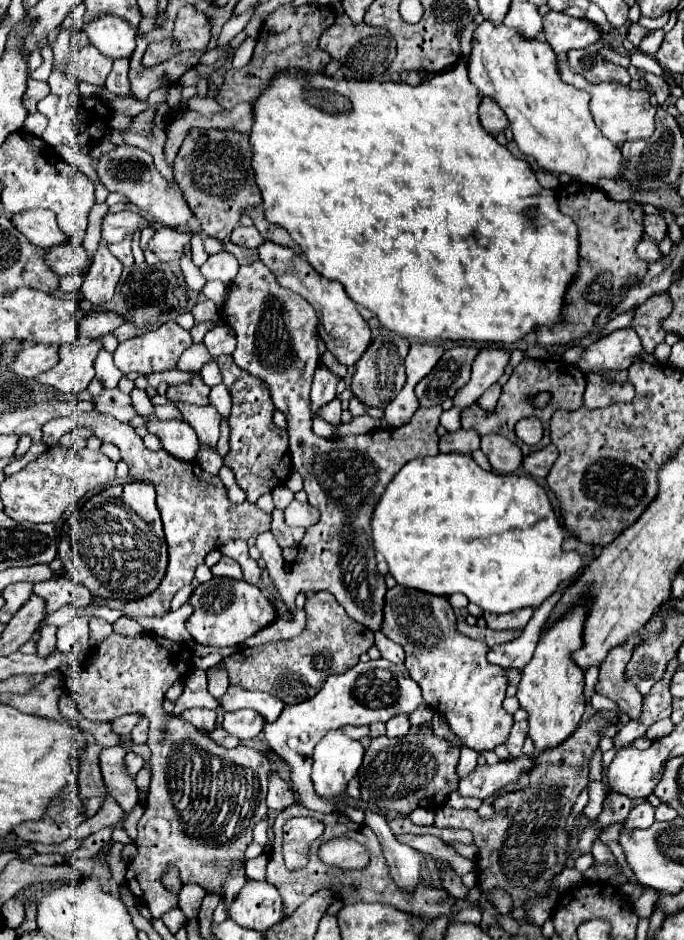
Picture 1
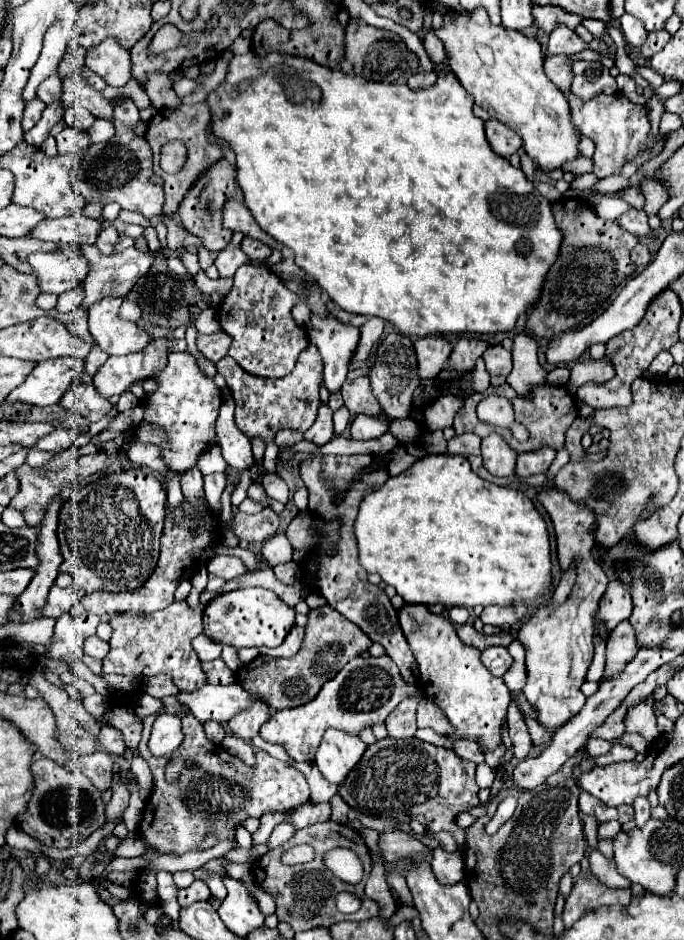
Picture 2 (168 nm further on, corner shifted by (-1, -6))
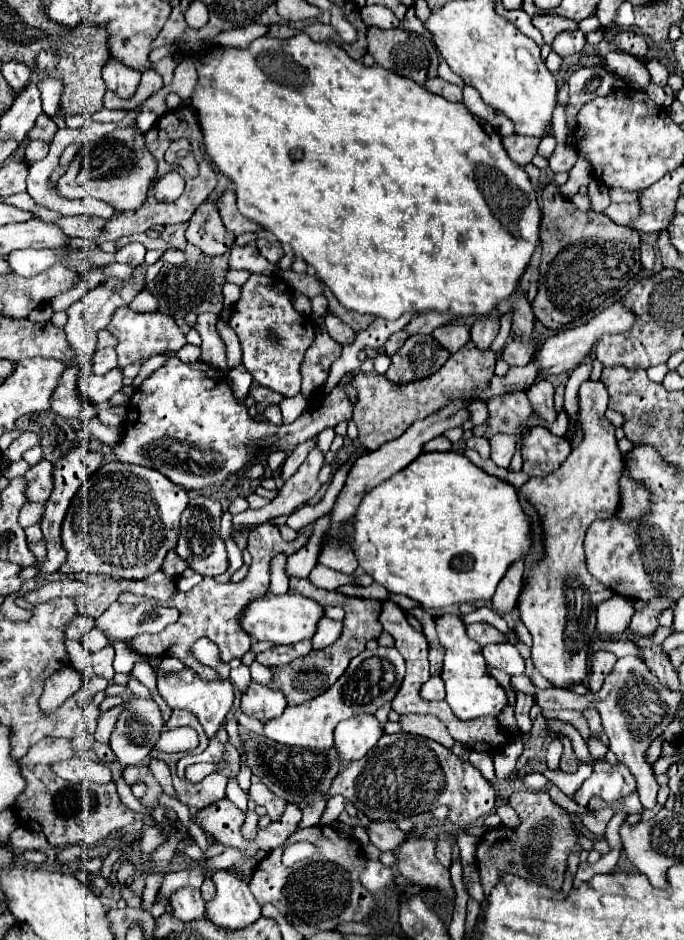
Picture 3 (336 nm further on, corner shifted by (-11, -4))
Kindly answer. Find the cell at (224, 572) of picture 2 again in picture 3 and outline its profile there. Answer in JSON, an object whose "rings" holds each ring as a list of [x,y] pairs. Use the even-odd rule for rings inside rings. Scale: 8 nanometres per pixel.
{"rings":[[[197,497],[189,503],[189,507],[181,515],[179,527],[179,541],[177,541],[177,555],[187,561],[187,565],[199,575],[221,575],[227,571],[227,553],[225,543],[219,533],[221,523],[221,505],[211,497]]]}

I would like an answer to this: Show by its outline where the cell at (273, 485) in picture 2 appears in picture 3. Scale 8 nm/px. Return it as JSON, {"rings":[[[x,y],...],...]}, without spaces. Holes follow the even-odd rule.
{"rings":[[[311,437],[307,441],[303,441],[299,447],[295,447],[295,451],[285,459],[285,463],[281,467],[281,477],[283,479],[289,479],[299,469],[299,465],[307,459],[311,447],[315,447],[315,445],[317,445],[317,437]]]}

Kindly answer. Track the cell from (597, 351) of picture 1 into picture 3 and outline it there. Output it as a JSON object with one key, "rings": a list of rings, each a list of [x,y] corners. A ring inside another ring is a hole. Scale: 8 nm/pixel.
{"rings":[[[585,381],[579,387],[577,393],[579,399],[579,427],[583,431],[583,439],[579,445],[571,445],[571,455],[561,463],[557,471],[551,475],[539,479],[531,477],[519,493],[527,497],[527,501],[537,509],[539,519],[541,519],[541,529],[543,529],[543,557],[531,567],[527,575],[527,583],[523,585],[523,591],[519,593],[519,613],[521,621],[533,635],[533,651],[531,659],[535,669],[549,679],[555,687],[569,687],[571,683],[583,683],[583,679],[589,675],[587,671],[587,659],[589,659],[589,639],[595,637],[595,611],[597,605],[607,601],[613,591],[599,583],[589,571],[585,563],[585,553],[583,553],[583,539],[589,529],[589,525],[595,519],[605,519],[615,513],[615,507],[619,507],[619,475],[623,473],[623,455],[617,447],[615,439],[615,427],[611,421],[605,417],[607,411],[607,389],[601,381]]]}

